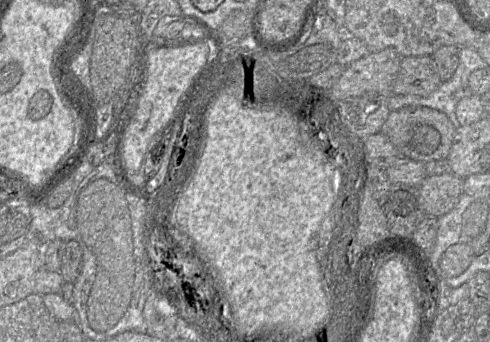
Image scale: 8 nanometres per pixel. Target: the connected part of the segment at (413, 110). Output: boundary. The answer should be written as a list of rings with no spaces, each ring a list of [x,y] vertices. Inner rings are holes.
[[[405,106],[390,111],[381,128],[381,132],[392,142],[399,156],[423,163],[447,158],[455,131],[455,127],[446,114],[426,106]]]

